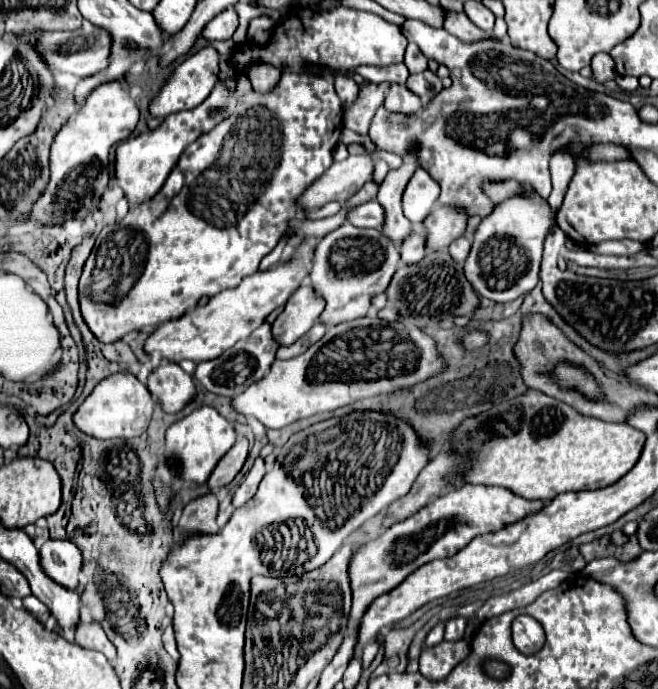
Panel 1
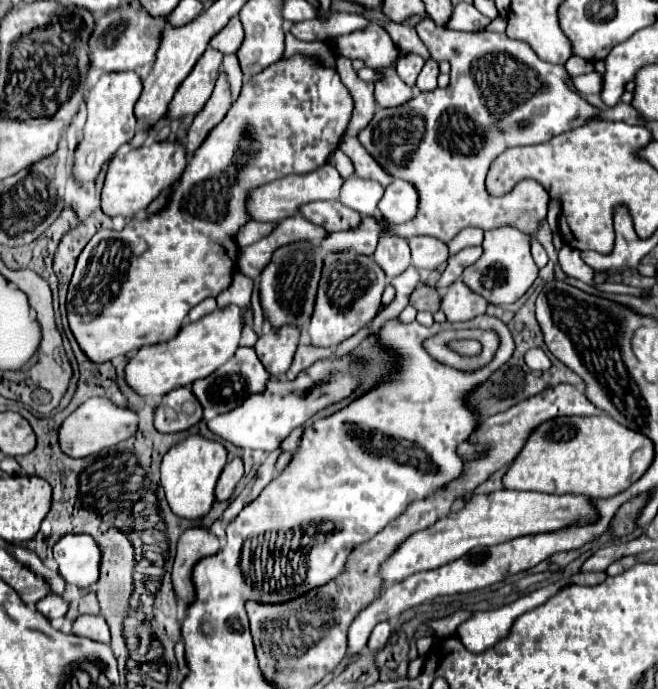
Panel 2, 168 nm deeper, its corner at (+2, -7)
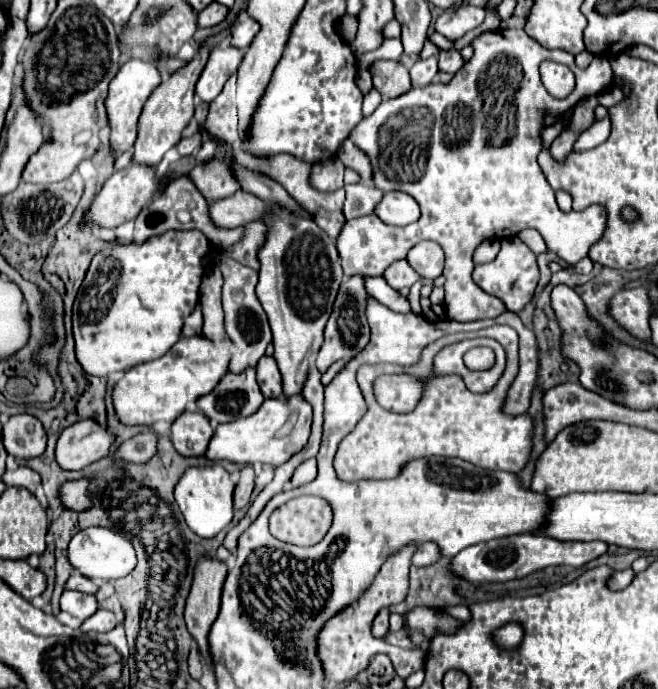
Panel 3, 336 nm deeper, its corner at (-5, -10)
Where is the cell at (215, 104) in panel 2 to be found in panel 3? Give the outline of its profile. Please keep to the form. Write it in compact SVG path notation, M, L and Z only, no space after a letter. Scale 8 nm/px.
M181 176L181 178L173 180L173 184L169 184L167 190L163 194L159 194L147 208L141 210L141 214L135 218L133 240L145 242L149 236L157 236L167 230L189 230L189 228L201 230L211 240L211 244L215 244L217 248L231 248L231 244L237 244L243 238L243 228L229 228L229 230L219 228L211 222L207 210L209 210L207 200L203 200L203 196L199 196L199 190L191 184L191 180L187 180L187 176Z

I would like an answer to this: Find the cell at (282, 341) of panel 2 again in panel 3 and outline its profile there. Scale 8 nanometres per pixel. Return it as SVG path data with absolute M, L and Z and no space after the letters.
M263 356L257 364L257 382L267 398L283 396L283 378L273 356Z

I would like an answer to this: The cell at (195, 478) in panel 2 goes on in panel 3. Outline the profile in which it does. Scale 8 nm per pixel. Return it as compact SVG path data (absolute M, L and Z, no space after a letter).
M191 466L183 476L179 478L175 486L175 502L181 508L181 514L187 522L187 526L201 538L213 538L217 536L233 518L233 488L229 472L219 466Z

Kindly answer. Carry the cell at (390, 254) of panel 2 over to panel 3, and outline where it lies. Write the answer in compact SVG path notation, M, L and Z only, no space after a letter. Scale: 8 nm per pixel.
M403 258L403 260L395 260L395 264L391 264L391 268L387 268L383 278L387 280L387 284L391 288L399 290L399 288L411 288L419 280L419 274Z

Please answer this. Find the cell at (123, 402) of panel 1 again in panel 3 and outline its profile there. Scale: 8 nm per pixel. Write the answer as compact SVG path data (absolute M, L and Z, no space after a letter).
M85 418L65 428L57 440L55 456L63 470L83 470L109 454L115 434L97 420Z

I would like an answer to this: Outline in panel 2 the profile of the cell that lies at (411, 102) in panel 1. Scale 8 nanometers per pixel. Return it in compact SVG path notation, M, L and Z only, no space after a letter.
M394 71L374 83L374 99L380 107L402 105L404 101L408 101L412 97L414 97L412 89Z

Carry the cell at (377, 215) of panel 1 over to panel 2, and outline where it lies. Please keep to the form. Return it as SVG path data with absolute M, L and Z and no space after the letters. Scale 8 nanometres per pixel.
M314 201L300 207L300 215L314 225L324 227L326 231L340 231L348 227L356 227L360 223L360 215L352 213L352 209L344 209L338 201Z

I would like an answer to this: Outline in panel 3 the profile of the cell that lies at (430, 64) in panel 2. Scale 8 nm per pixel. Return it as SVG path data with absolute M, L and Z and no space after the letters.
M447 50L447 52L439 54L439 70L441 72L455 74L461 66L463 66L463 58L461 58L461 54L457 50Z

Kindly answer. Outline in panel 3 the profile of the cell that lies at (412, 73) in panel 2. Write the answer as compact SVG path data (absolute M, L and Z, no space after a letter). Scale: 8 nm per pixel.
M431 56L427 60L417 60L409 68L409 74L411 74L413 86L427 86L429 82L433 82L437 74L437 56Z

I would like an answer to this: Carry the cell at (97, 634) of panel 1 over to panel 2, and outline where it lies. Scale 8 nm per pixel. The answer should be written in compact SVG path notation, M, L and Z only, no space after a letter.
M80 615L72 625L72 633L90 637L94 641L110 641L110 629L106 619L100 615Z

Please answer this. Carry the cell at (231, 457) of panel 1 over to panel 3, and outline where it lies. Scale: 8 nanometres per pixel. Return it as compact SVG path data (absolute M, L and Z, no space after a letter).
M245 466L241 468L239 472L239 482L235 486L235 492L233 492L233 504L235 508L245 508L249 504L249 498L251 498L251 492L253 492L253 468L251 466Z

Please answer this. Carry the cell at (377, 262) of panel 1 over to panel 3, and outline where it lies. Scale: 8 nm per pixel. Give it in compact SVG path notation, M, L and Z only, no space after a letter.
M357 274L357 276L343 278L343 284L339 288L339 296L335 298L335 304L333 304L333 312L331 312L329 322L325 326L325 342L323 342L323 346L317 354L317 360L315 360L315 366L321 372L325 372L333 362L337 362L341 358L357 356L367 346L369 336L371 336L367 316L365 316L367 300L369 300L369 292L365 288L365 278L363 276Z

